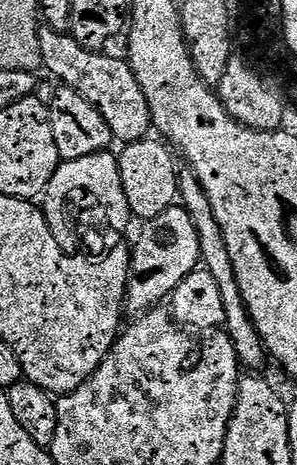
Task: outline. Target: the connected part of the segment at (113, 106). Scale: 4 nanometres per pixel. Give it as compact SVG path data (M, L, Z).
M47 24L39 25L38 40L45 71L54 74L65 87L76 89L82 97L96 105L112 130L115 141L121 141L122 144L134 143L145 139L151 133L153 116L143 88L127 59L85 48L76 42L71 33Z

